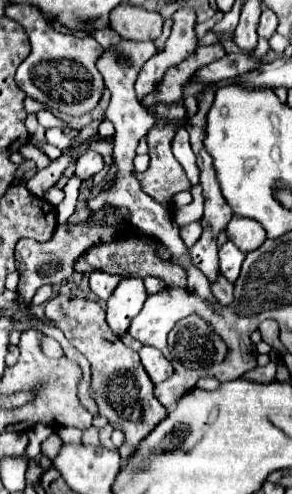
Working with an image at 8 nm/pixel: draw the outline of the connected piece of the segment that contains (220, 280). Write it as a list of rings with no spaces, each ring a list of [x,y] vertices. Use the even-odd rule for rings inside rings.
[[[218,274],[218,278],[216,278],[216,282],[210,282],[210,286],[212,286],[212,294],[218,298],[218,302],[220,304],[228,304],[228,302],[232,302],[232,292],[234,292],[234,286],[222,276],[222,274]]]

